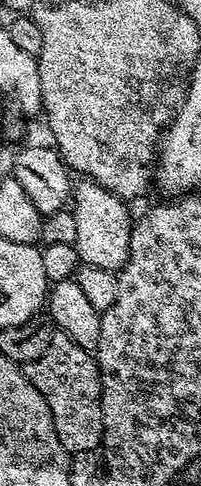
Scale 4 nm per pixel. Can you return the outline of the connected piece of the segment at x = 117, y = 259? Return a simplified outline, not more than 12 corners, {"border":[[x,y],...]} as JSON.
{"border":[[81,178],[70,210],[81,264],[119,272],[134,215],[110,189]]}

